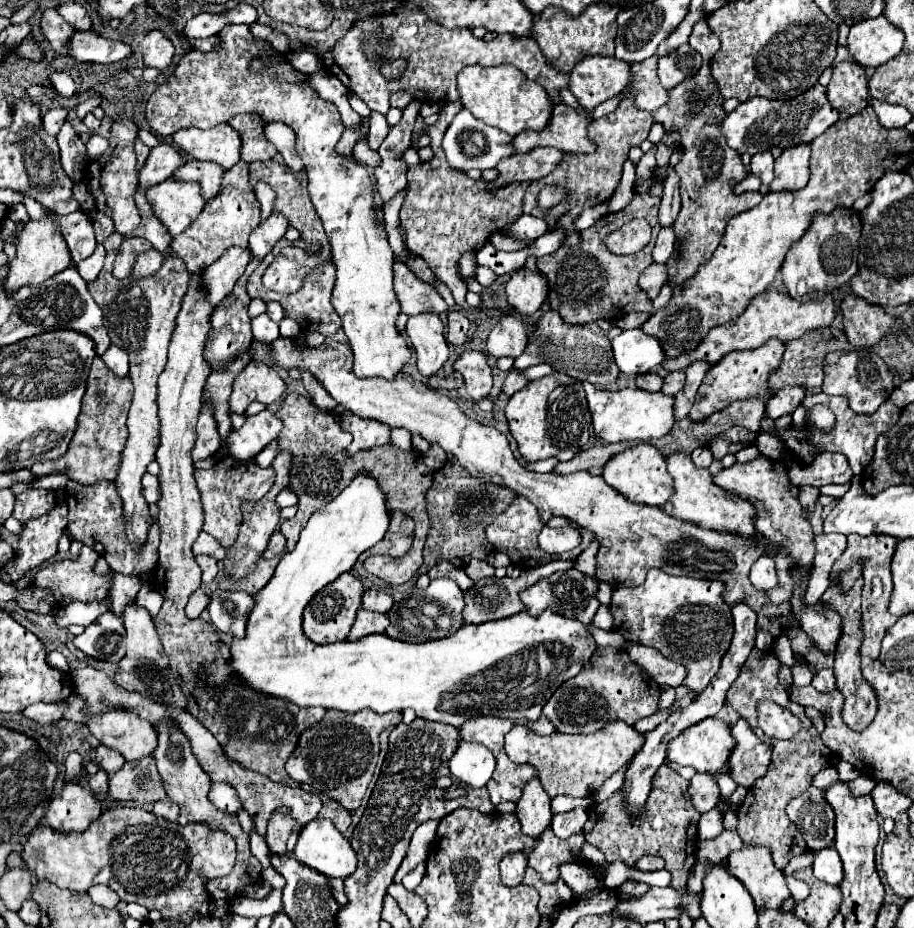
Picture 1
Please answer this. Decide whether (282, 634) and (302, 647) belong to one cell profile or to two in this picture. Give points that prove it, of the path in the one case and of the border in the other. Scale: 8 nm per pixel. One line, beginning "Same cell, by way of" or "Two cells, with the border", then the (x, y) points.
Same cell, by way of (298, 639)

